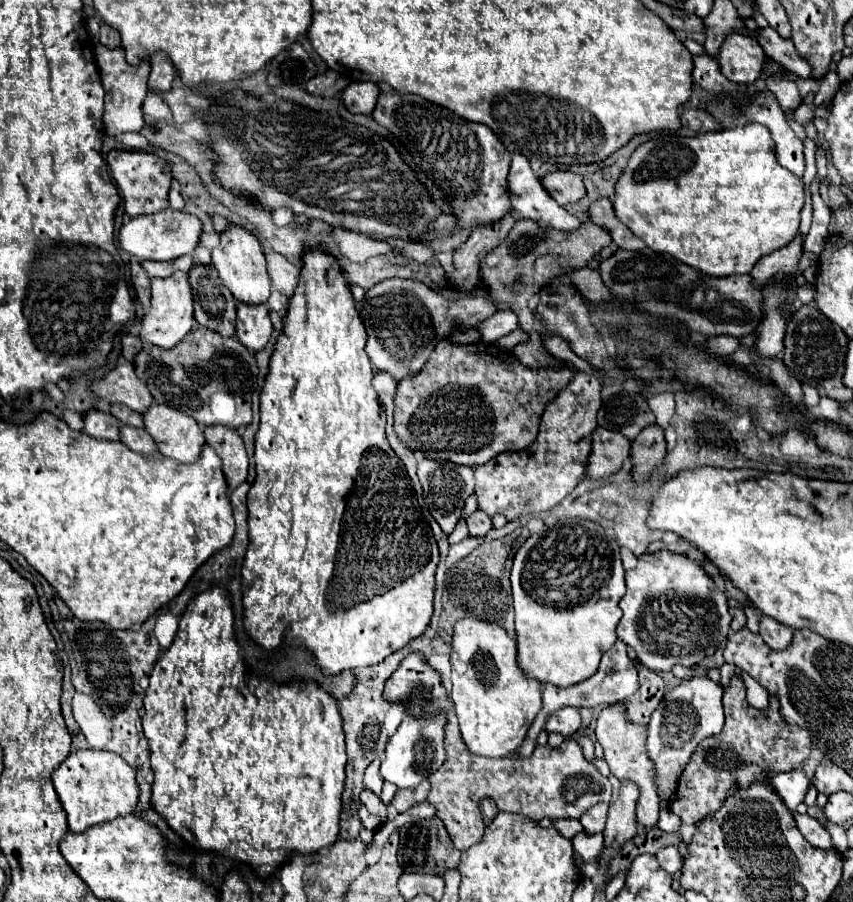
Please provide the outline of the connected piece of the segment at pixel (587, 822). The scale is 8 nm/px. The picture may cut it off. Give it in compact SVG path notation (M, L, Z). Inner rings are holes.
M598 803L588 813L584 813L580 817L584 833L588 833L588 835L602 833L604 831L604 823L606 823L606 815L608 815L608 803Z

